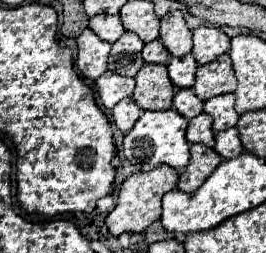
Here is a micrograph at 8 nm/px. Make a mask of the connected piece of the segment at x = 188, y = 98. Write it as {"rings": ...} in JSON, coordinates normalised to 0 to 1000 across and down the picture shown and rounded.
{"rings":[[[669,352],[654,375],[654,431],[692,455],[699,470],[722,470],[729,455],[744,455],[759,439],[759,399],[722,368],[729,352]]]}

